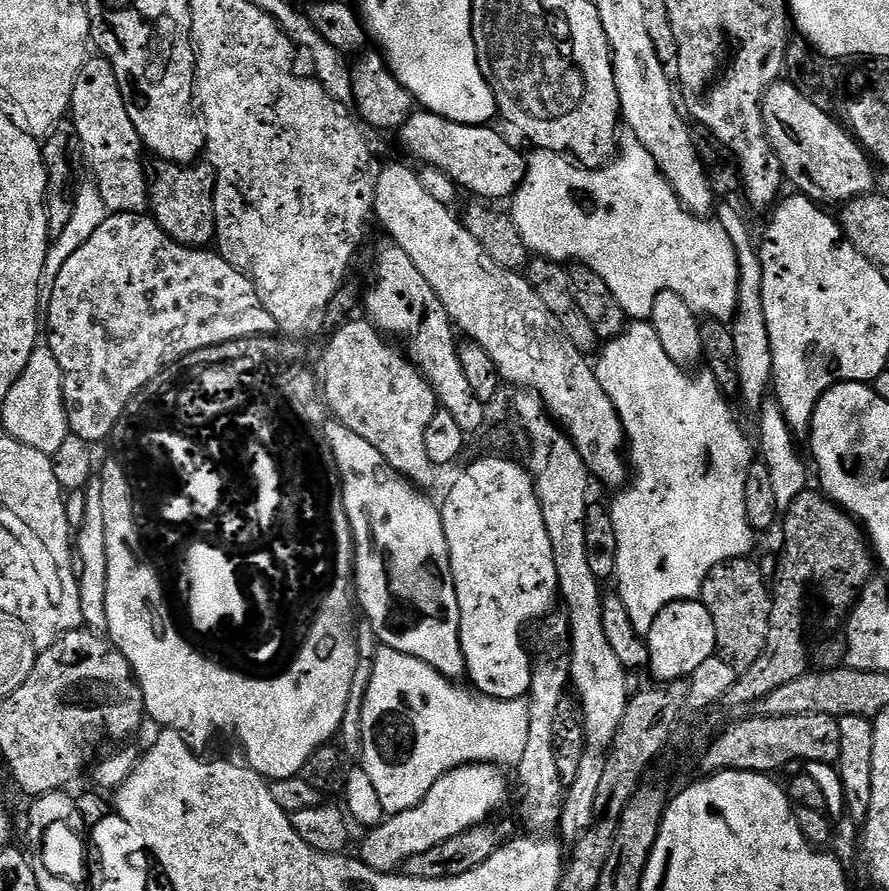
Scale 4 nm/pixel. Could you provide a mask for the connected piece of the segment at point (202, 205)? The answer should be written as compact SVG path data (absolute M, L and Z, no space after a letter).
M157 159L147 173L148 205L152 219L162 226L170 238L188 248L203 248L216 239L216 215L214 194L216 178L212 165L207 162L175 164L169 160Z

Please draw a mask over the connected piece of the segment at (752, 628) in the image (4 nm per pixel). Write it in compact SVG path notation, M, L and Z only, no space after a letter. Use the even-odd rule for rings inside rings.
M752 558L727 560L714 566L714 570L710 570L706 582L700 587L698 599L701 604L706 606L706 610L710 610L710 614L714 618L716 651L721 658L730 662L730 666L734 666L737 673L742 673L750 666L754 666L754 662L758 662L758 658L766 650L766 642L770 634L770 614L772 613L773 601L769 585L768 588L764 585L764 576L760 573L759 566L752 561Z

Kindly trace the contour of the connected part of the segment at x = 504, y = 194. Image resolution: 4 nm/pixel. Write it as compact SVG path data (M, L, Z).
M416 110L413 111L412 115L409 116L407 122L404 123L403 128L399 129L398 136L400 136L400 140L405 144L406 147L409 148L410 151L413 152L414 155L417 156L419 163L421 165L428 165L430 167L436 167L438 170L442 171L443 174L446 174L450 177L450 179L459 186L461 189L464 188L468 192L473 192L473 197L479 198L484 202L496 202L492 200L504 200L507 201L509 197L515 193L516 189L520 187L520 184L524 181L524 169L526 167L526 156L525 153L520 153L518 149L515 148L514 145L511 144L508 140L503 140L502 137L499 136L498 133L495 132L495 127L492 126L481 126L478 124L459 124L458 122L454 122L453 120L447 120L446 118L442 118L441 116L435 116L433 112L427 110Z

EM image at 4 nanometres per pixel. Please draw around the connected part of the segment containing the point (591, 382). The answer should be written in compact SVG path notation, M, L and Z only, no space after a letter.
M388 164L378 172L375 173L372 185L372 210L375 219L380 219L381 226L392 235L389 236L391 243L406 250L410 262L414 262L414 266L422 270L422 278L426 278L426 282L434 286L434 294L438 294L438 302L446 306L446 314L453 325L461 333L464 331L463 335L467 339L478 342L478 346L482 346L486 354L490 354L505 385L517 384L517 389L537 393L548 409L549 416L572 440L572 445L588 467L589 473L595 479L597 476L606 487L612 488L611 490L619 489L630 476L629 465L622 455L626 448L624 427L614 410L614 404L610 402L602 386L598 386L596 370L589 357L560 332L546 310L545 303L531 288L527 276L511 268L498 266L494 258L484 253L482 246L478 246L478 238L474 238L474 234L464 228L461 217L457 213L455 216L449 205L438 202L433 195L425 192L413 169L408 169L404 164Z

